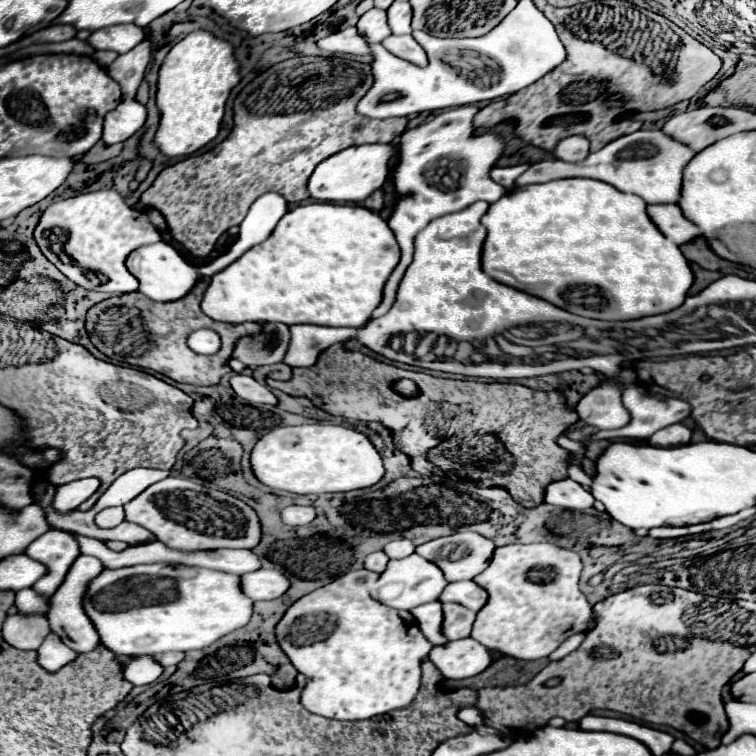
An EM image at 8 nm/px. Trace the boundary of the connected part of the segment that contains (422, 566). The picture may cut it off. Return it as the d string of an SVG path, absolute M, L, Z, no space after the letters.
M412 553L406 559L392 559L388 561L384 573L378 577L376 585L374 585L374 599L394 607L394 609L412 609L416 605L424 605L430 601L436 601L436 597L442 593L442 589L448 585L448 581L444 579L444 575L440 573L440 569L436 569L436 565L432 565L430 561L424 561L420 555Z

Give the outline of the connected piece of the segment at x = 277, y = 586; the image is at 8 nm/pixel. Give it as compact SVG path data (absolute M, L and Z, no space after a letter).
M258 569L258 571L246 573L246 575L240 577L240 589L252 601L276 599L276 597L286 593L288 577L284 577L282 571Z

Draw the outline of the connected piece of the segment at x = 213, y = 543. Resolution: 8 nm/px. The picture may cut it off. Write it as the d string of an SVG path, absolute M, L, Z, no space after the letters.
M166 477L166 479L150 485L146 491L142 491L138 497L134 497L130 503L126 503L124 511L126 511L126 521L148 529L158 541L162 541L174 549L184 549L184 551L220 549L220 547L252 549L260 541L260 521L258 521L254 509L250 509L244 501L240 501L224 491L202 487L186 477Z

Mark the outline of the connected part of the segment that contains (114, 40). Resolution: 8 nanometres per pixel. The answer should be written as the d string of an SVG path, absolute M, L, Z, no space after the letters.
M112 25L108 29L98 29L90 33L88 45L96 51L110 49L116 53L128 53L144 39L146 39L146 31L138 25Z

